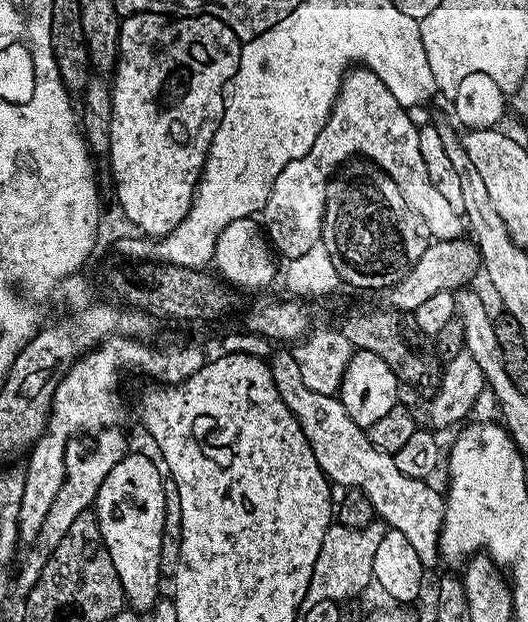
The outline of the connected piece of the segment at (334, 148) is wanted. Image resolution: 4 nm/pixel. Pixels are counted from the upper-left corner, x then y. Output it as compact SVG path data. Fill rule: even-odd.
M353 68L342 78L327 124L319 136L315 136L311 152L299 160L291 160L291 164L275 176L275 184L265 201L263 229L272 249L282 259L303 256L312 245L322 241L327 188L341 167L356 158L376 166L399 184L403 200L423 216L423 224L427 224L434 239L460 239L466 233L467 226L458 207L447 204L443 192L439 192L427 176L427 164L423 164L419 152L419 126L409 119L409 114L375 72Z

